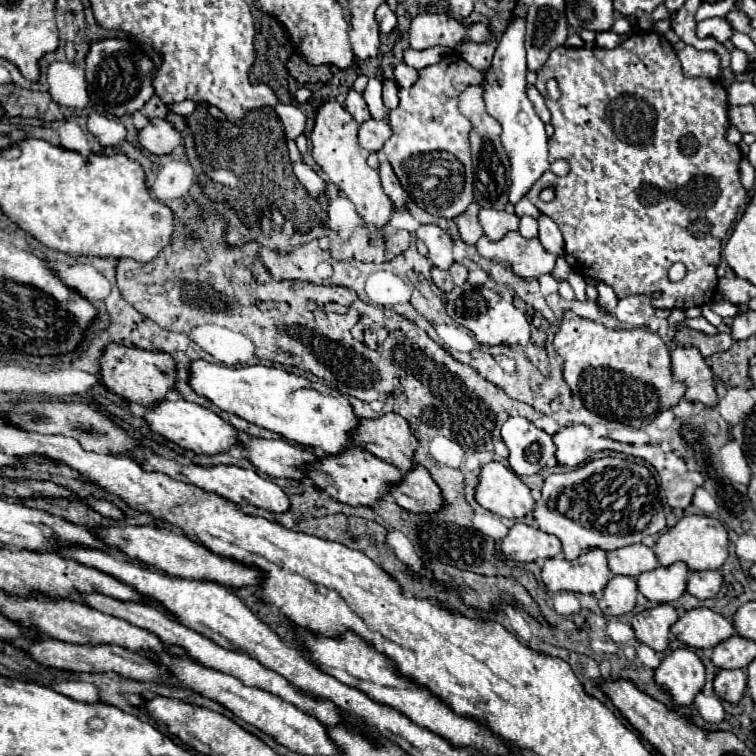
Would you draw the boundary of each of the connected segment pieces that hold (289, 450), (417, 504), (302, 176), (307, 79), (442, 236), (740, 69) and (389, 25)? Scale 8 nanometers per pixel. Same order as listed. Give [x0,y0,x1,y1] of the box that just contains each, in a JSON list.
[[239,436,315,478],[389,464,443,514],[293,162,327,198],[287,52,333,84],[415,224,453,270],[729,50,749,74],[377,4,397,34]]

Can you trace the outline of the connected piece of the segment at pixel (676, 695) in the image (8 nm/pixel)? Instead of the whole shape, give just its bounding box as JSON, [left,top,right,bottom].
[653,648,705,706]

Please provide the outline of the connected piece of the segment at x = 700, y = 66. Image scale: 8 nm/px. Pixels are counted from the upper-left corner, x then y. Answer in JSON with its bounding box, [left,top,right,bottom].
[675,40,719,80]

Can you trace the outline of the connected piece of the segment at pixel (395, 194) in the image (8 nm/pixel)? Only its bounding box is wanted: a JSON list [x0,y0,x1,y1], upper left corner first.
[379,160,409,208]

